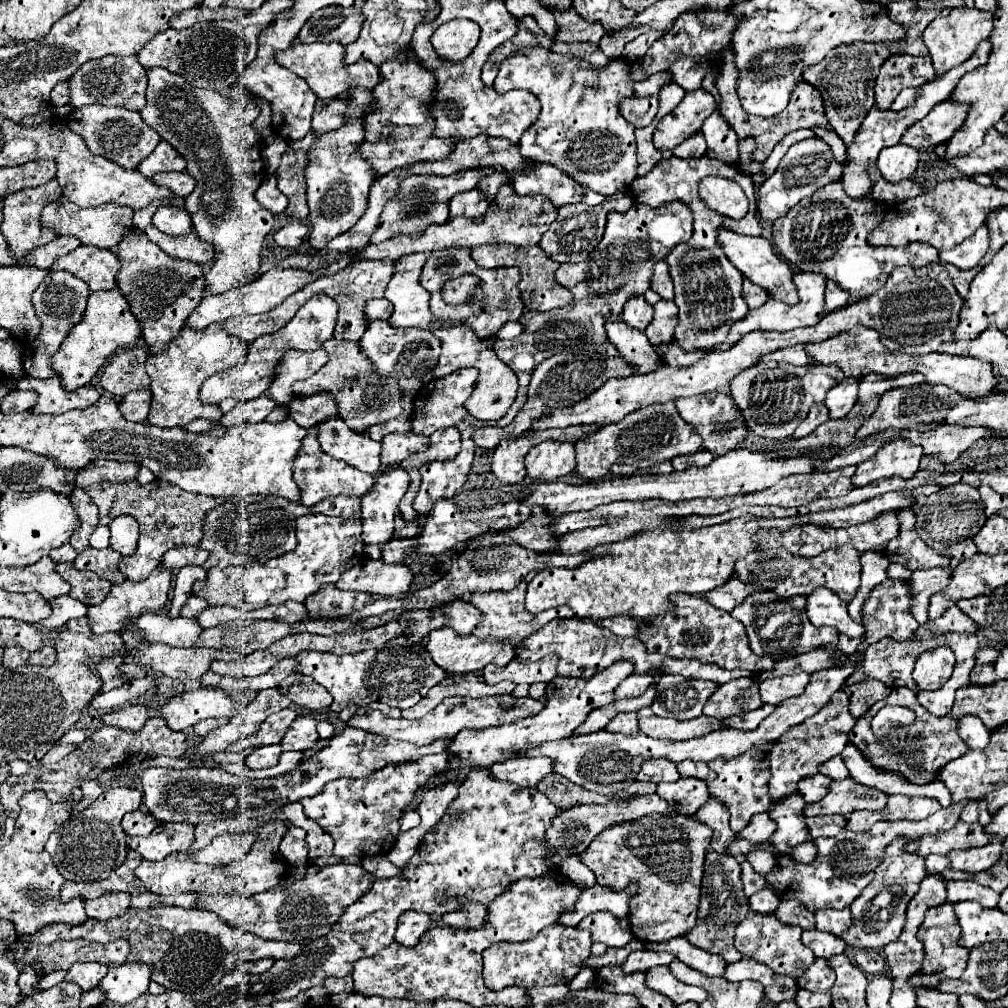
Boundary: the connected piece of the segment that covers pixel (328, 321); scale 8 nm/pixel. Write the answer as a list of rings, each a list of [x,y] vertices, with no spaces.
[[[325,294],[313,296],[313,300],[309,300],[305,306],[301,306],[301,310],[295,314],[295,318],[285,328],[281,328],[275,334],[257,338],[249,346],[247,356],[235,368],[209,376],[201,386],[199,400],[203,404],[219,404],[223,398],[235,398],[237,402],[245,402],[245,400],[253,400],[253,398],[261,396],[273,382],[275,364],[283,358],[283,354],[287,350],[319,350],[323,346],[323,342],[333,338],[335,320],[337,320],[335,300],[331,300]]]

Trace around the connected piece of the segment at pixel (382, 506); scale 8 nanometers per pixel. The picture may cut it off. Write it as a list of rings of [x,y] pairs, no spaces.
[[[401,464],[383,468],[377,474],[377,480],[363,496],[363,542],[383,546],[393,536],[393,518],[395,510],[407,492],[409,476]]]

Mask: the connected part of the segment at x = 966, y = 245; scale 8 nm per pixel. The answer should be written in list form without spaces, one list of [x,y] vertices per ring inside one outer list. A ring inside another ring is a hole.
[[[983,226],[973,236],[969,236],[963,244],[955,246],[953,250],[943,250],[941,262],[951,262],[957,268],[973,268],[985,256],[987,244],[989,244],[989,232],[987,226]]]

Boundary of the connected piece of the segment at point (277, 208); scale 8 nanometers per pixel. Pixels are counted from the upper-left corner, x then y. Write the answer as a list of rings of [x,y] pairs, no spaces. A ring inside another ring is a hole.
[[[275,176],[265,178],[255,196],[257,196],[257,202],[261,206],[265,206],[267,210],[271,210],[273,214],[281,214],[287,208],[287,198],[283,196],[283,192],[279,192],[277,182],[275,182]]]

